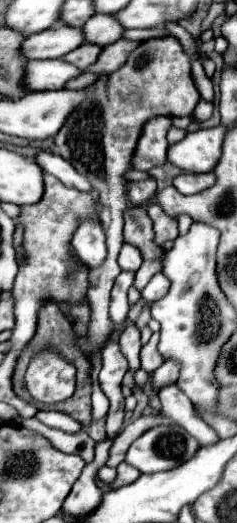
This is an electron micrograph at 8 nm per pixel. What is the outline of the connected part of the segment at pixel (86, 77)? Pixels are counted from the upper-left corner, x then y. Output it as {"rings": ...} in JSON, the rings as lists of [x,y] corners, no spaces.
{"rings":[[[83,72],[77,80],[73,80],[73,82],[69,82],[65,88],[71,88],[71,90],[79,90],[79,88],[87,88],[87,86],[91,86],[91,82],[95,82],[99,76],[95,74],[89,74],[89,72]]]}

